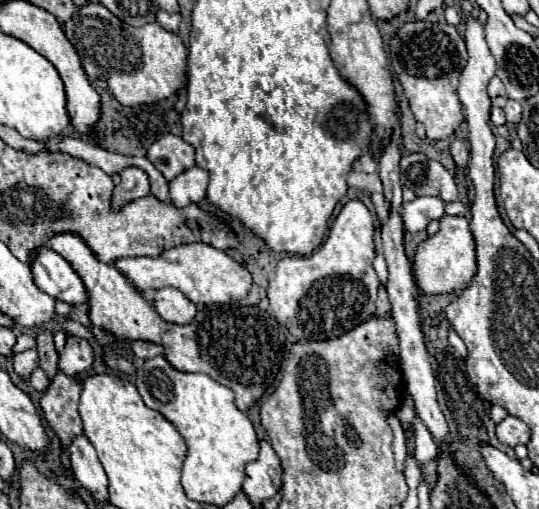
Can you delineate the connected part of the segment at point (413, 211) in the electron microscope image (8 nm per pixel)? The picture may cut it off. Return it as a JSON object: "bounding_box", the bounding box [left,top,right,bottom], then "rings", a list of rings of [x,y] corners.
{"bounding_box":[402,196,446,232],"rings":[[[422,196],[422,198],[414,198],[412,202],[408,202],[402,210],[402,220],[404,220],[404,228],[408,232],[420,232],[426,230],[426,226],[432,220],[440,220],[444,216],[444,206],[446,202],[440,198],[432,198],[432,196]]]}

